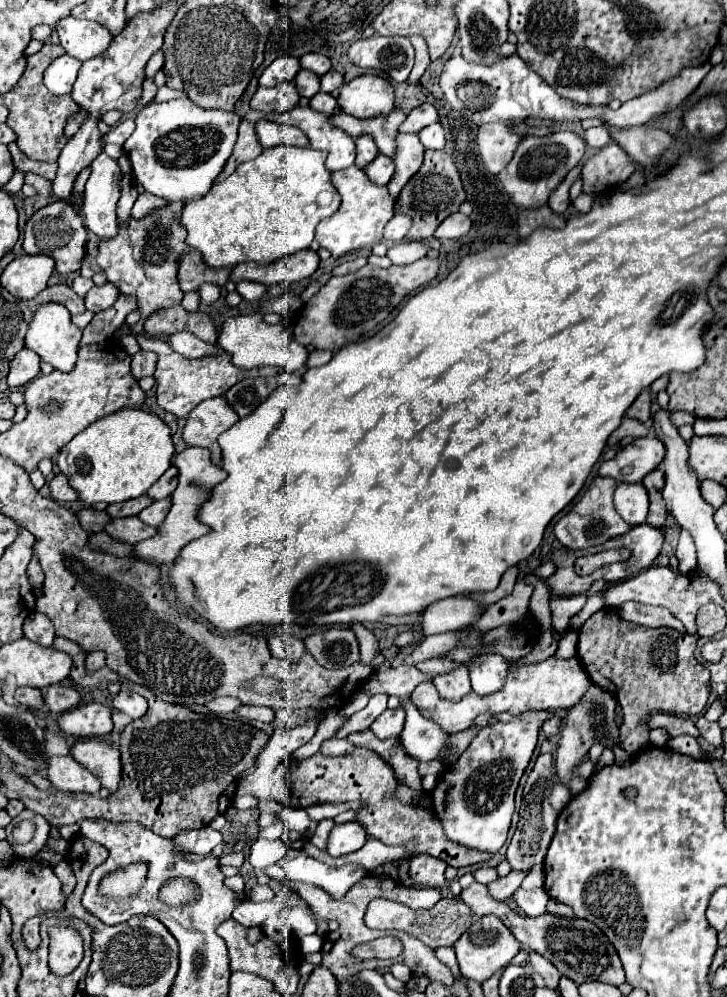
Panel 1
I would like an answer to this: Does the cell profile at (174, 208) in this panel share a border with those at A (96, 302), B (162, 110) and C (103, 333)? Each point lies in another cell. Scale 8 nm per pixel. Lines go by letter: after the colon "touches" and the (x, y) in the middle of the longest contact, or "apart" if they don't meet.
A: touches (114, 284)
B: touches (176, 200)
C: touches (132, 297)

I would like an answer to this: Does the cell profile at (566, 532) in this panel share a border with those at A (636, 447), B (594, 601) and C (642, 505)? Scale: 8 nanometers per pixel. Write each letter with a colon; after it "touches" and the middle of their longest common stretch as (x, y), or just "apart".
A: touches (608, 477)
B: apart
C: touches (616, 508)

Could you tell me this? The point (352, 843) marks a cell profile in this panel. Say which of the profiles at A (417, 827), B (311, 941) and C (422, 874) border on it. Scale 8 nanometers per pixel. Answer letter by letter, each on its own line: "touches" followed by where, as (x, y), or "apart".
A: touches (364, 827)
B: apart
C: apart

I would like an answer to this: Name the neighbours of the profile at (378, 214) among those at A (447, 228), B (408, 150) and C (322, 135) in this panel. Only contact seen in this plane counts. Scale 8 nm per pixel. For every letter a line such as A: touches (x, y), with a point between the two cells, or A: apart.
A: apart
B: touches (389, 193)
C: touches (342, 169)

